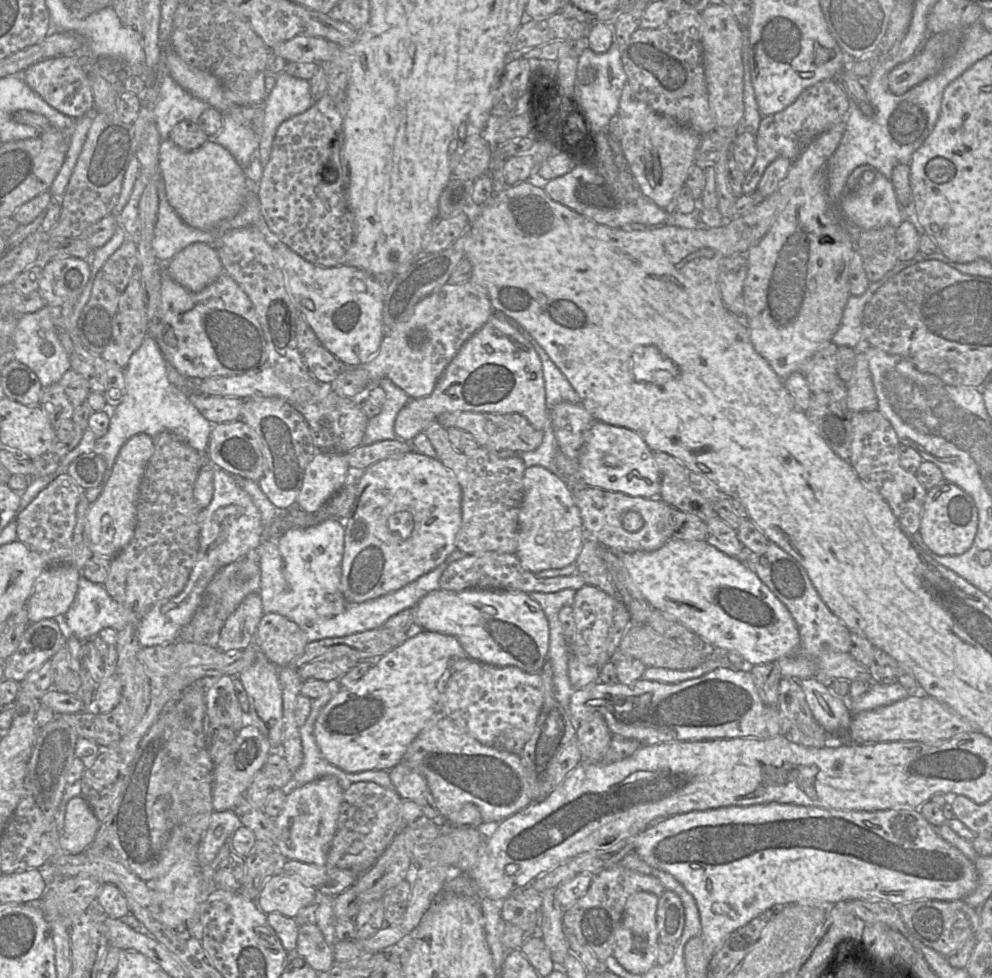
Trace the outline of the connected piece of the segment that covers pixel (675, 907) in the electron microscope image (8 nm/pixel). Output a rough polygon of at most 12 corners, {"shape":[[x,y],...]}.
{"shape":[[665,889],[657,905],[659,943],[676,945],[685,924],[680,897]]}

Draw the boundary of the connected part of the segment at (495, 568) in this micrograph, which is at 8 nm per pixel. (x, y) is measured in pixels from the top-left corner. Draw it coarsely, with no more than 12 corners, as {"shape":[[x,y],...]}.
{"shape":[[482,552],[450,563],[446,591],[555,593],[582,576],[540,579],[516,554]]}

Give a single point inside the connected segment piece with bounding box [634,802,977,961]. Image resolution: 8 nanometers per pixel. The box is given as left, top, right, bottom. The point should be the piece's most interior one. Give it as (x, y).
(737, 862)

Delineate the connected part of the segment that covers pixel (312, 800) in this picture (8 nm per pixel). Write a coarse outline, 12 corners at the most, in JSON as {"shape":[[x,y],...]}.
{"shape":[[291,785],[274,818],[282,860],[325,865],[344,790]]}

